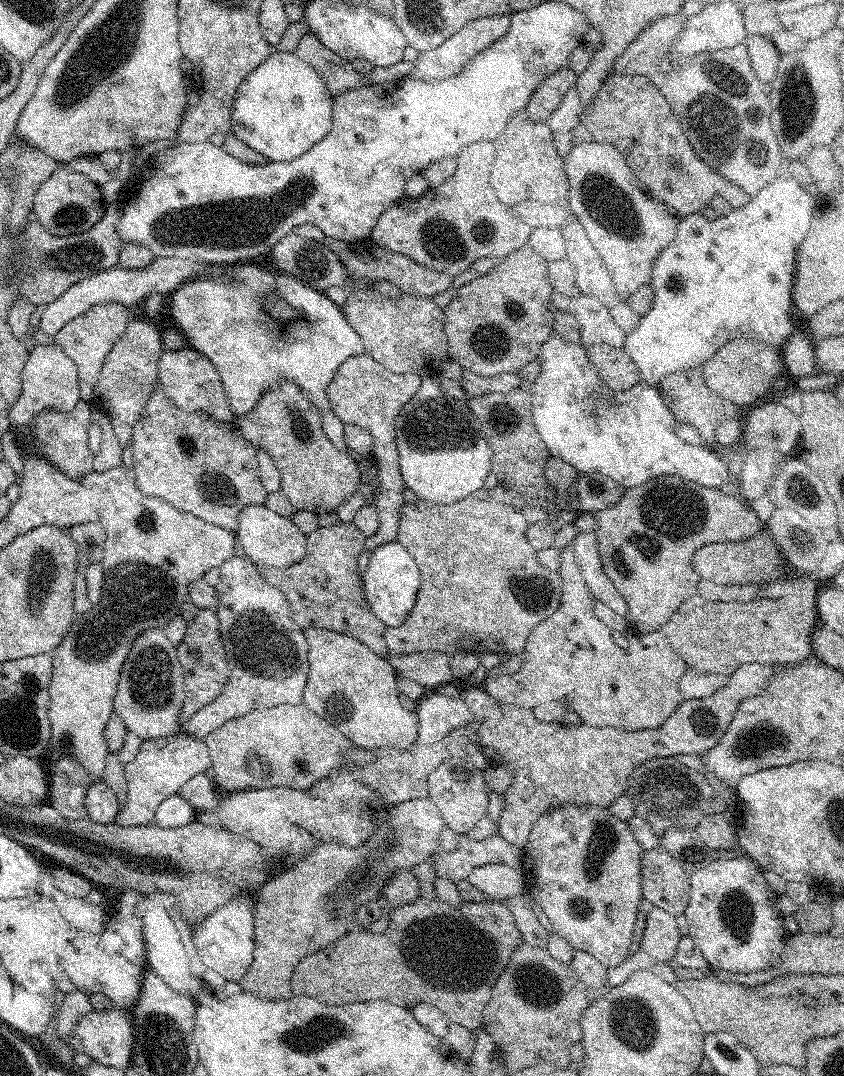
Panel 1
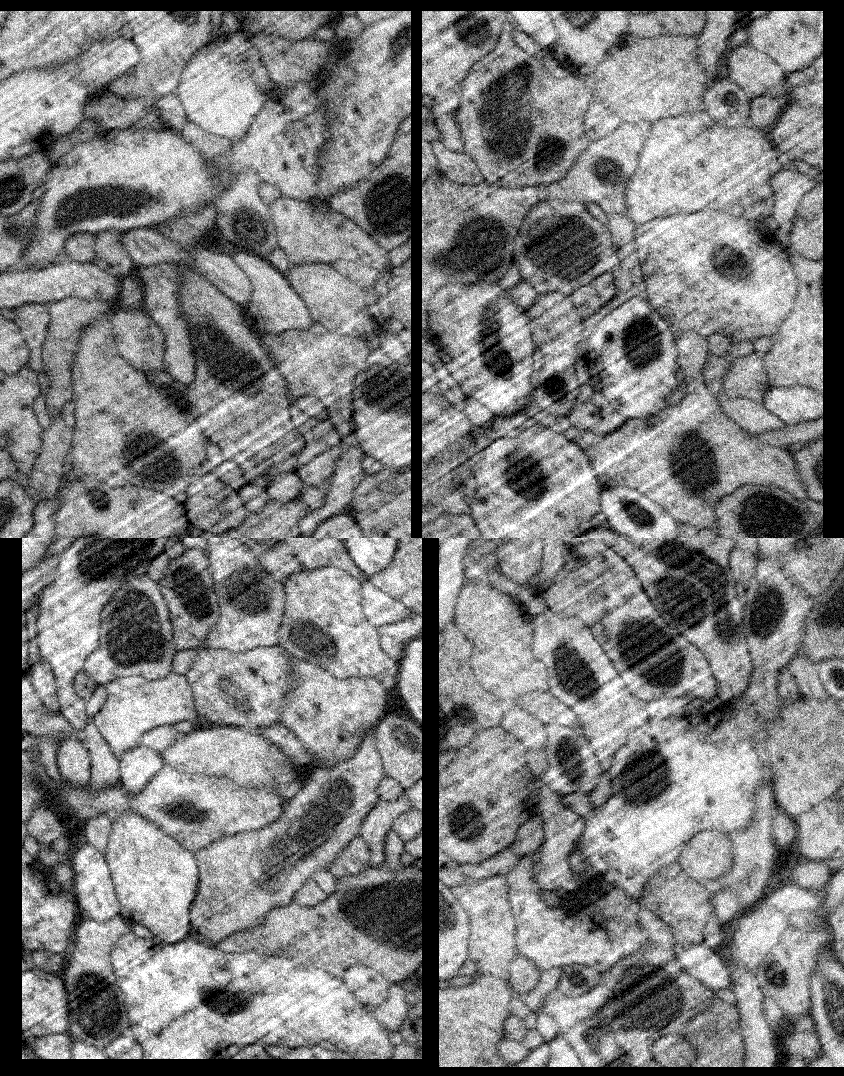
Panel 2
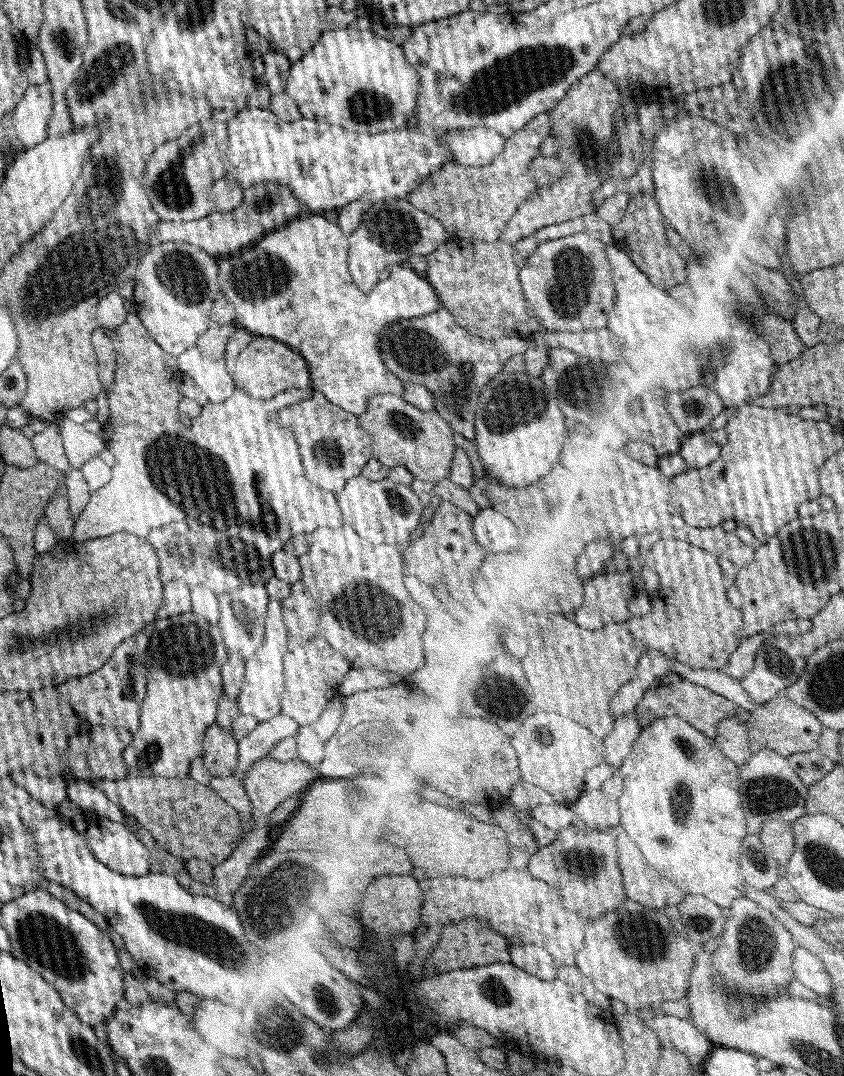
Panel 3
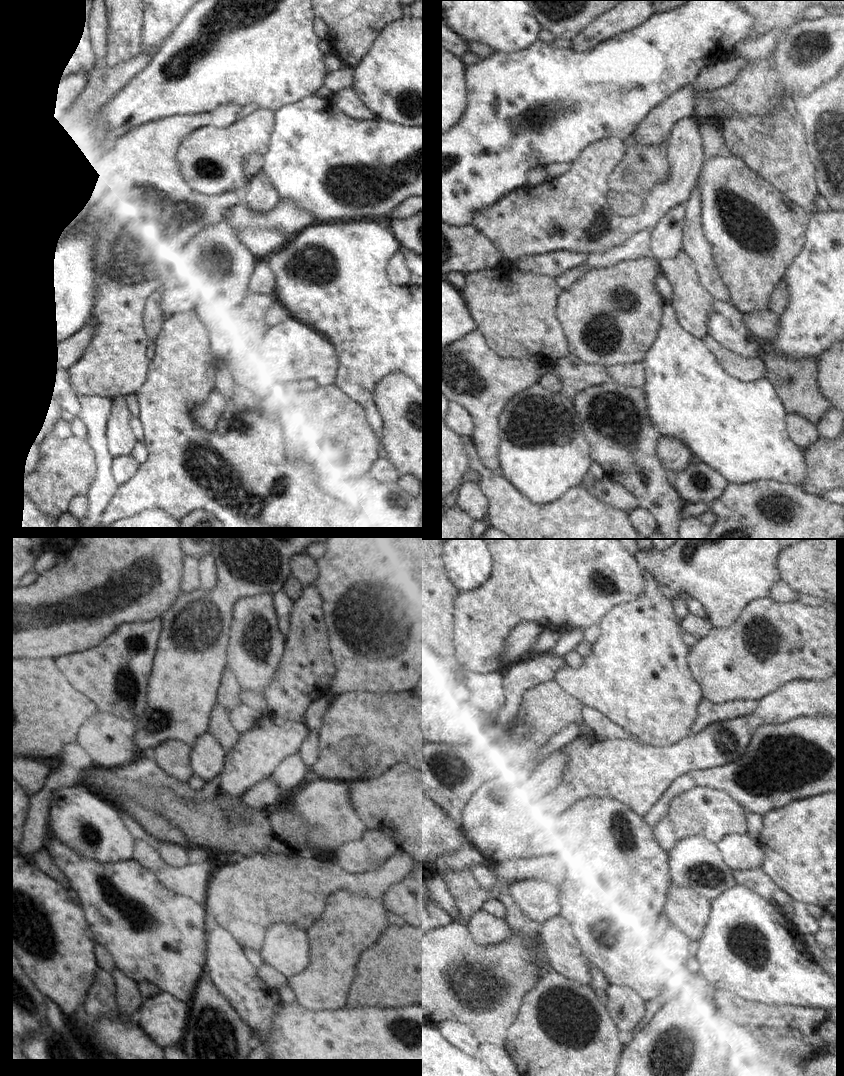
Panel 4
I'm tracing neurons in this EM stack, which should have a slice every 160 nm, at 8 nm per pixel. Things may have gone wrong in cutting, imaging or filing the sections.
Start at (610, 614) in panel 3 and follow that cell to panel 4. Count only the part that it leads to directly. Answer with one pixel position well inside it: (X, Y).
(522, 676)

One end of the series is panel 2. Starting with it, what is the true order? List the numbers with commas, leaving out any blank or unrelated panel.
2, 1, 4, 3

